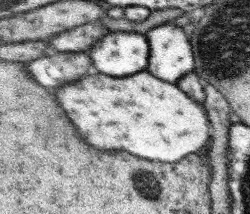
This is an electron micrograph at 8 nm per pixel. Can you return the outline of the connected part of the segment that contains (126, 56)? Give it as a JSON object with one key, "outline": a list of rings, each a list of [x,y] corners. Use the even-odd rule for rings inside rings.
{"outline":[[[116,31],[100,39],[88,54],[102,74],[124,78],[148,68],[151,56],[148,36],[139,32]]]}

